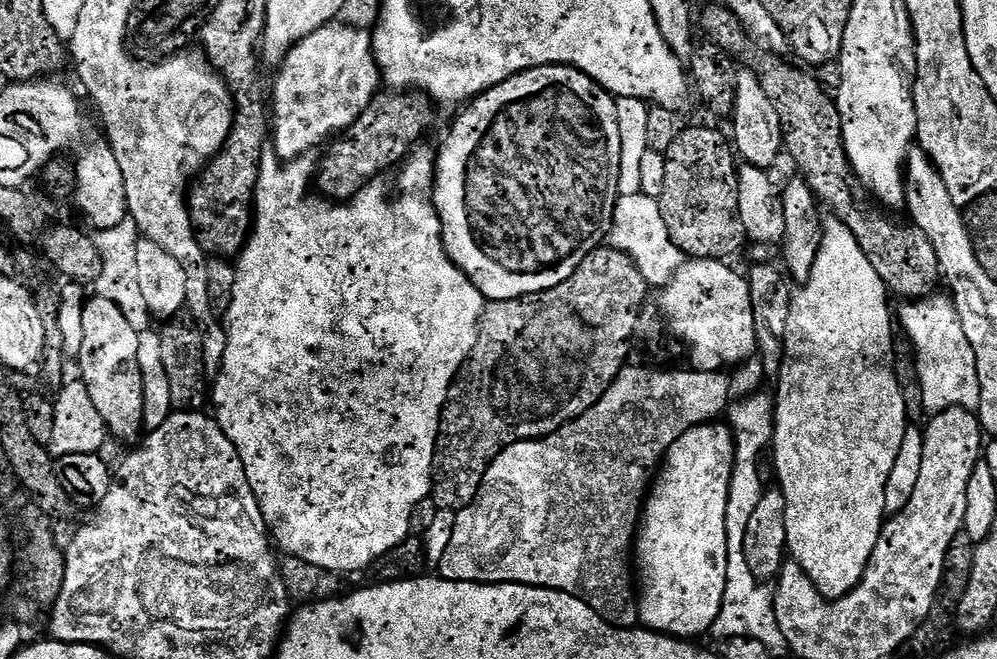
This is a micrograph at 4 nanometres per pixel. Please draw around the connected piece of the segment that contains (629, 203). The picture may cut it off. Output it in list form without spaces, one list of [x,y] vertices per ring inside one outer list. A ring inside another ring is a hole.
[[[643,192],[633,196],[620,196],[617,199],[612,215],[612,227],[606,240],[611,247],[632,258],[649,286],[663,285],[672,273],[686,263],[683,250],[670,238],[670,230],[666,230],[659,199],[646,196]]]

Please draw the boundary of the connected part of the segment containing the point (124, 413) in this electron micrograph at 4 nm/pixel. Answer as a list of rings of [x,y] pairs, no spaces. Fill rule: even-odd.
[[[96,294],[87,301],[83,319],[83,343],[78,365],[79,379],[89,388],[91,401],[105,420],[109,433],[132,440],[144,428],[144,379],[138,364],[140,333],[126,322],[126,314]]]

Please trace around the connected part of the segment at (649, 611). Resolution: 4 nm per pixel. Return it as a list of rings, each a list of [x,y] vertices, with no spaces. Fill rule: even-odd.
[[[724,422],[697,424],[686,430],[674,446],[668,448],[644,501],[634,541],[634,564],[638,569],[640,624],[665,636],[696,638],[711,633],[722,610],[728,577],[728,531],[726,506],[730,482],[736,465],[736,437]]]

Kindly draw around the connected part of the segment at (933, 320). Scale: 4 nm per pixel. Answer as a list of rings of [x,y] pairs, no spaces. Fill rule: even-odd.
[[[929,294],[923,298],[904,302],[898,308],[898,324],[904,327],[903,335],[912,345],[916,360],[916,380],[920,382],[920,394],[925,408],[930,414],[943,412],[950,407],[963,407],[974,410],[980,404],[981,384],[978,382],[977,360],[974,358],[974,350],[966,338],[962,322],[956,313],[956,306],[947,295],[936,296]]]

